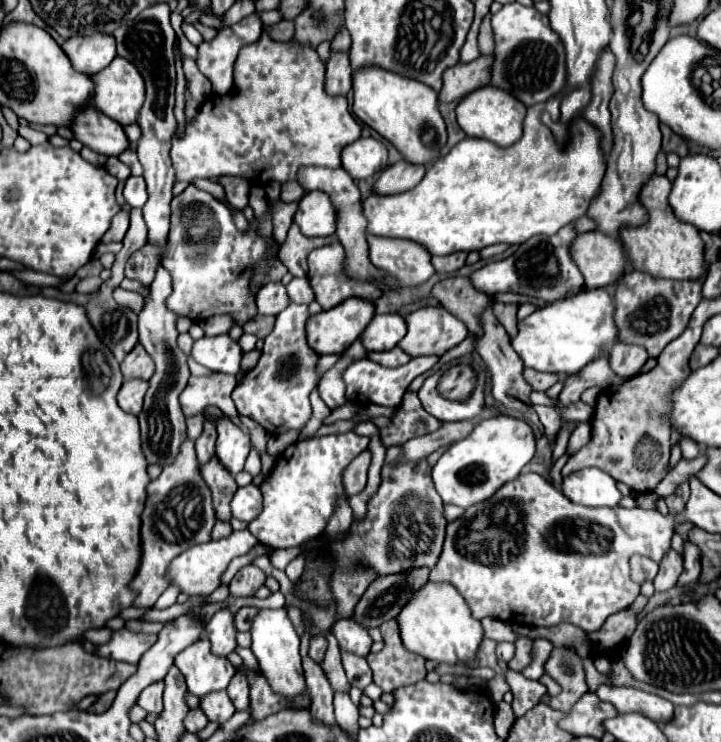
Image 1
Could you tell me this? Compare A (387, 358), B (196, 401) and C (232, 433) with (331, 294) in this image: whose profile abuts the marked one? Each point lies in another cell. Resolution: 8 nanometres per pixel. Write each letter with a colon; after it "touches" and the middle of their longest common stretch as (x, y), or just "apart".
A: apart
B: apart
C: apart

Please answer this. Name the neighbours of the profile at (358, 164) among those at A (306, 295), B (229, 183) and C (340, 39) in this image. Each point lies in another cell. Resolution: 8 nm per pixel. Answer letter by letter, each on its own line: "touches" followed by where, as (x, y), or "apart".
A: apart
B: apart
C: apart

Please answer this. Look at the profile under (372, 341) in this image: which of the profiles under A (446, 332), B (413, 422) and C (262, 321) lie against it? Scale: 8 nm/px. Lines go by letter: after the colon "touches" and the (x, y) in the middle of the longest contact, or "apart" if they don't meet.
A: touches (405, 330)
B: apart
C: apart

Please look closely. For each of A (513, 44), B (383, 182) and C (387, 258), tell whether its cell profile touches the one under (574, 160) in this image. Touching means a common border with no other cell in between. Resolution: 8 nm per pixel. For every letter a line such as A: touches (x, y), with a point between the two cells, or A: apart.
A: touches (546, 99)
B: touches (405, 190)
C: touches (402, 238)

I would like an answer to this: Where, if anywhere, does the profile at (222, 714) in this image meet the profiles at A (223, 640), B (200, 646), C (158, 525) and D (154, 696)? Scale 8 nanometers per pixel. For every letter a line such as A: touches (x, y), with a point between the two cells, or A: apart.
A: apart
B: touches (212, 691)
C: apart
D: apart

